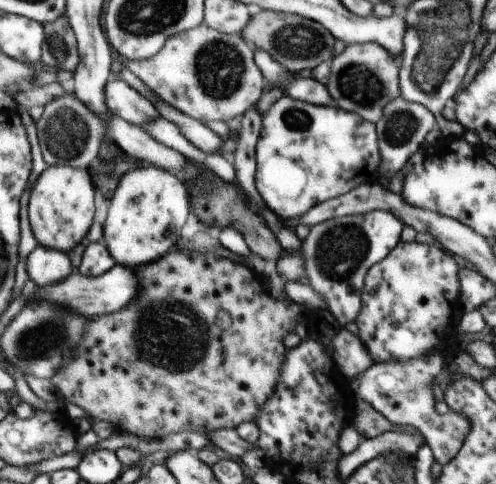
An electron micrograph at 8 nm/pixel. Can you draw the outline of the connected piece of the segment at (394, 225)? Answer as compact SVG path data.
M370 211L369 213L346 215L325 220L311 226L308 236L301 241L302 258L306 266L307 283L312 286L316 294L322 296L329 312L334 316L334 321L339 326L345 326L350 322L356 322L360 310L362 310L362 289L364 288L366 274L377 262L384 260L398 242L400 232L405 224L392 212Z

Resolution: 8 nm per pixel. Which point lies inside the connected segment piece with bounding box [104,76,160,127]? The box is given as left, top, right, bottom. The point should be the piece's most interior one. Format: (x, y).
(121, 100)

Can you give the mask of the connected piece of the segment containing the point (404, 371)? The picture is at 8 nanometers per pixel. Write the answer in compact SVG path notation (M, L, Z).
M434 348L426 356L418 356L412 360L388 360L388 362L375 363L358 374L354 380L344 381L350 384L353 394L360 400L371 404L382 416L392 424L411 424L424 436L426 444L432 449L434 460L438 464L448 464L460 452L466 434L472 430L470 420L462 414L451 409L443 415L434 410L434 378L442 372L444 362L443 348Z

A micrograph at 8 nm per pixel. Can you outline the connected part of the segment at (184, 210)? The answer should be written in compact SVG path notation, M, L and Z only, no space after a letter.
M143 164L120 178L103 223L103 238L115 262L134 269L161 259L180 238L190 214L190 194L180 176Z

